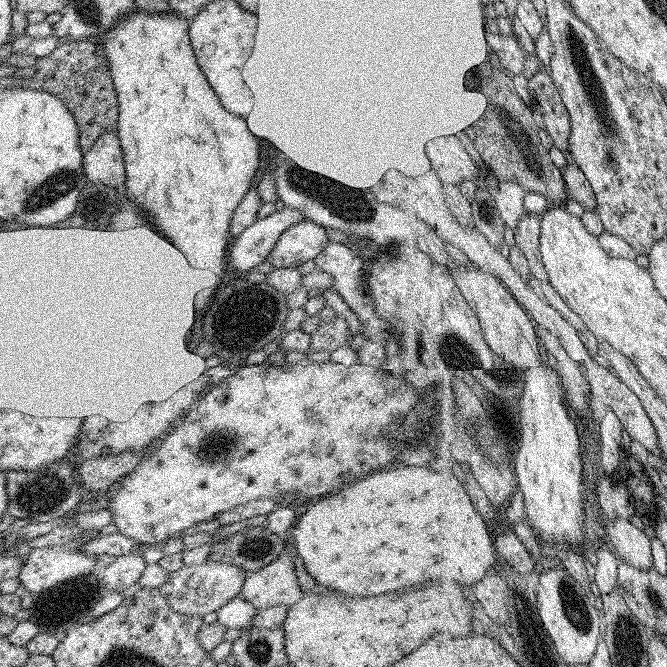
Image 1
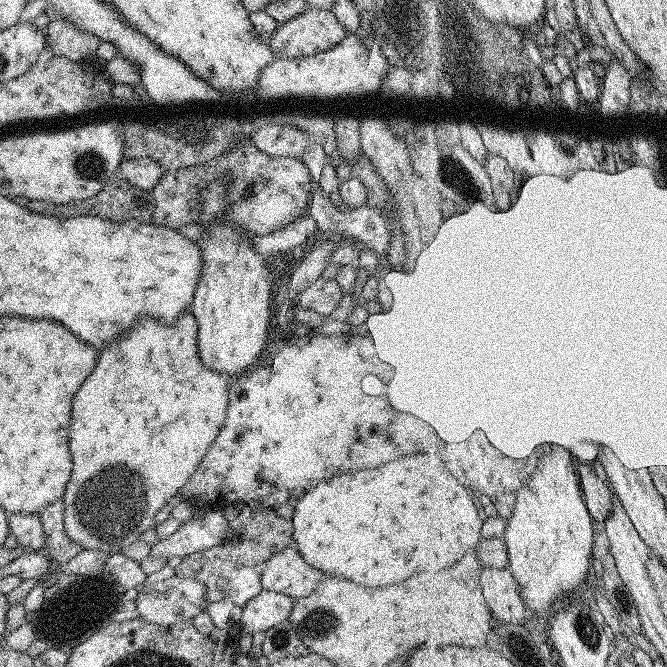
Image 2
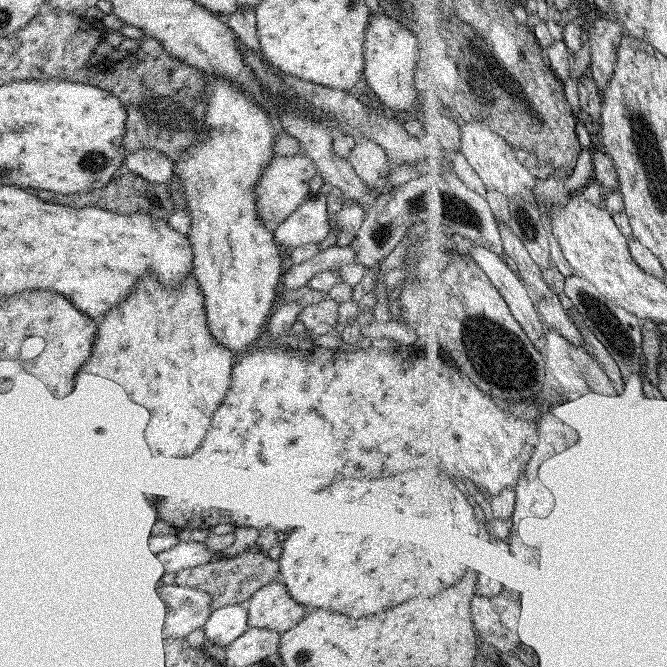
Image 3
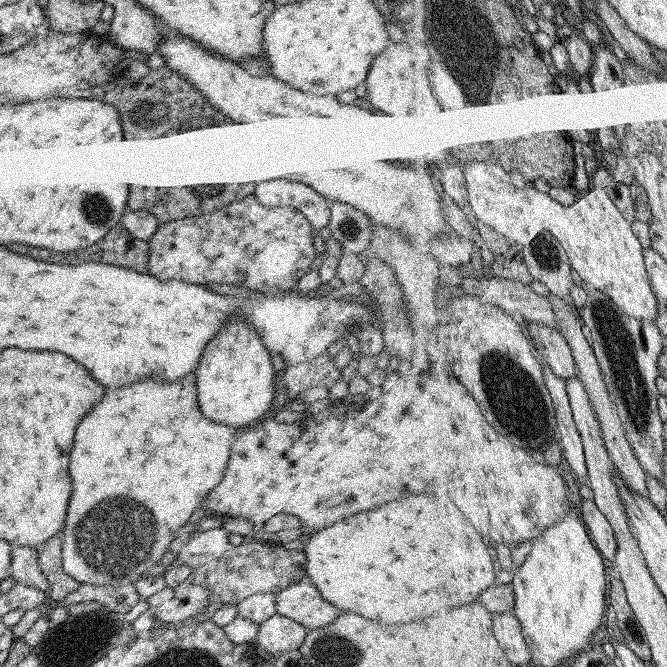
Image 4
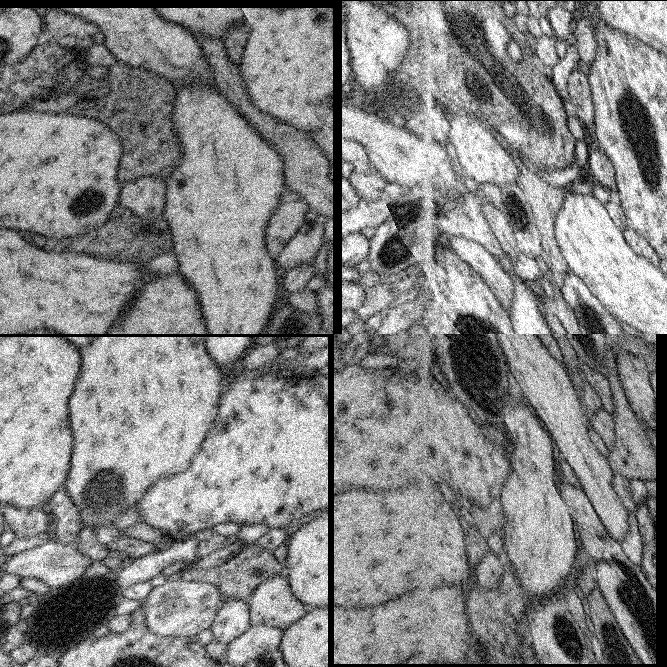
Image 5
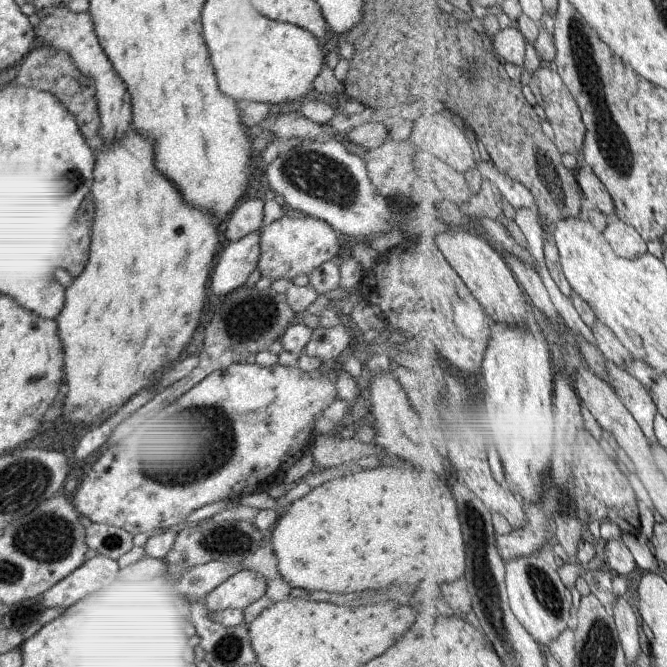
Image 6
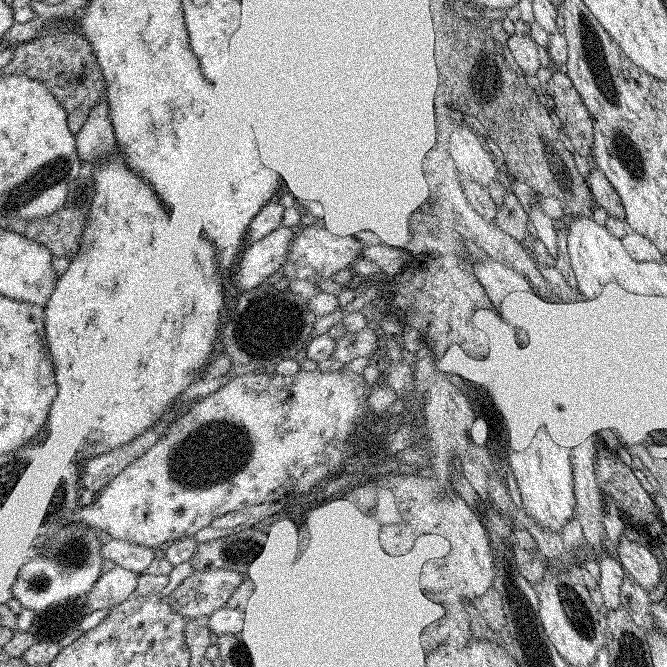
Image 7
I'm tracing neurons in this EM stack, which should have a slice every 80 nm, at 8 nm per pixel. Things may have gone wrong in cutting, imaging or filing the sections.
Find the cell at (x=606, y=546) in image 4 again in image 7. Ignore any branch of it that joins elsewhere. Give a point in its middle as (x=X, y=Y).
(x=640, y=563)

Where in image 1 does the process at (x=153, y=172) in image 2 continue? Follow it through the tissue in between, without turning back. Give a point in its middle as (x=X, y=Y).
(x=102, y=165)

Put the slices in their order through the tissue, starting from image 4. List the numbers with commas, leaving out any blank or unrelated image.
4, 2, 3, 5, 1, 7, 6

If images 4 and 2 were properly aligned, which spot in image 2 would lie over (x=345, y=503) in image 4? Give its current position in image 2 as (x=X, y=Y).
(x=336, y=461)

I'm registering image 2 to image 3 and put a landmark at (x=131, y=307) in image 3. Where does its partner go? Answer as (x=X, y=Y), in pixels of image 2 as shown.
(x=120, y=323)

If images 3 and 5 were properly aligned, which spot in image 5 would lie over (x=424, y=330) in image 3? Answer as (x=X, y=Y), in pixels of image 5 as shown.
(x=417, y=351)

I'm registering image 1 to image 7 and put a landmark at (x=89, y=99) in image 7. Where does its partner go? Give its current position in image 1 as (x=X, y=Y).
(x=91, y=110)

